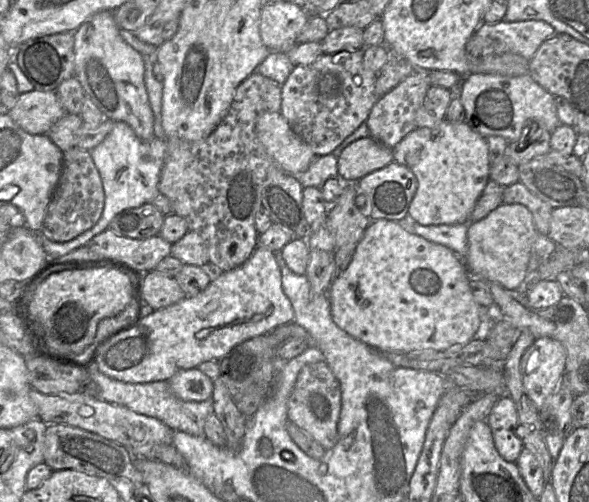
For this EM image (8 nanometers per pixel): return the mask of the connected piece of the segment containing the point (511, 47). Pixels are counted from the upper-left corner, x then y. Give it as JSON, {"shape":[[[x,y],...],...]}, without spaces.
{"shape":[[[528,20],[482,22],[475,32],[482,44],[482,56],[513,53],[530,61],[544,41],[557,33],[547,22]]]}

